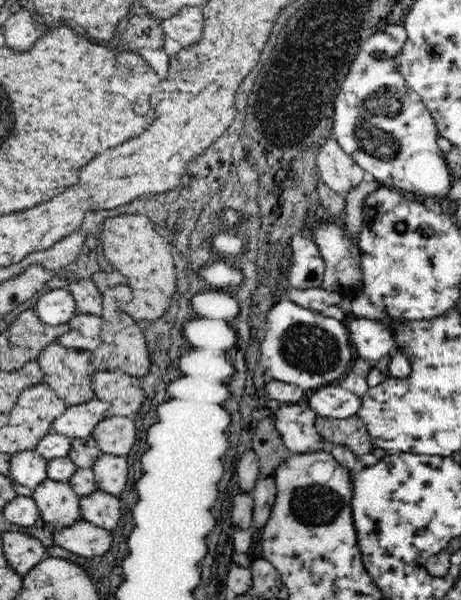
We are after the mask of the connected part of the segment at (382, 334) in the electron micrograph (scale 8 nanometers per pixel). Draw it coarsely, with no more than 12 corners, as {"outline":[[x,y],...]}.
{"outline":[[387,321],[346,322],[357,358],[371,365],[396,347]]}

